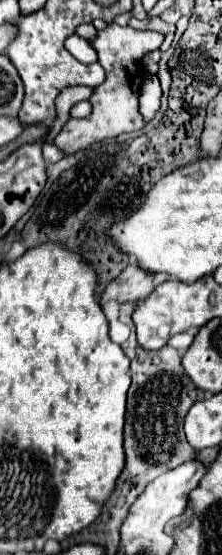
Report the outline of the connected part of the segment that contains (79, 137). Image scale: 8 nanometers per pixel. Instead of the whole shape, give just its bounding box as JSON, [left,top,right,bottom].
[55,24,165,156]

